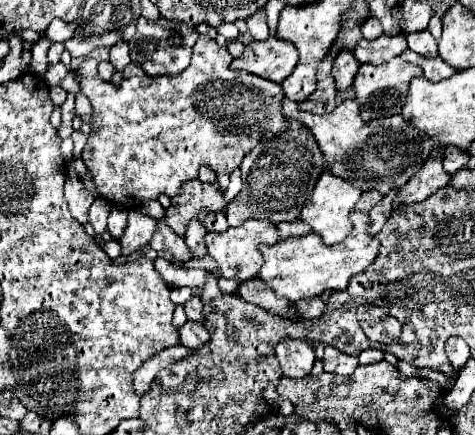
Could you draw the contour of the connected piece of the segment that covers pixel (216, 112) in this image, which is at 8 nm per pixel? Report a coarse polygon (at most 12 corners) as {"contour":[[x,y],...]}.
{"contour":[[201,35],[191,65],[121,89],[79,65],[83,161],[131,211],[199,165],[221,187],[287,127],[281,85],[231,71]]}

